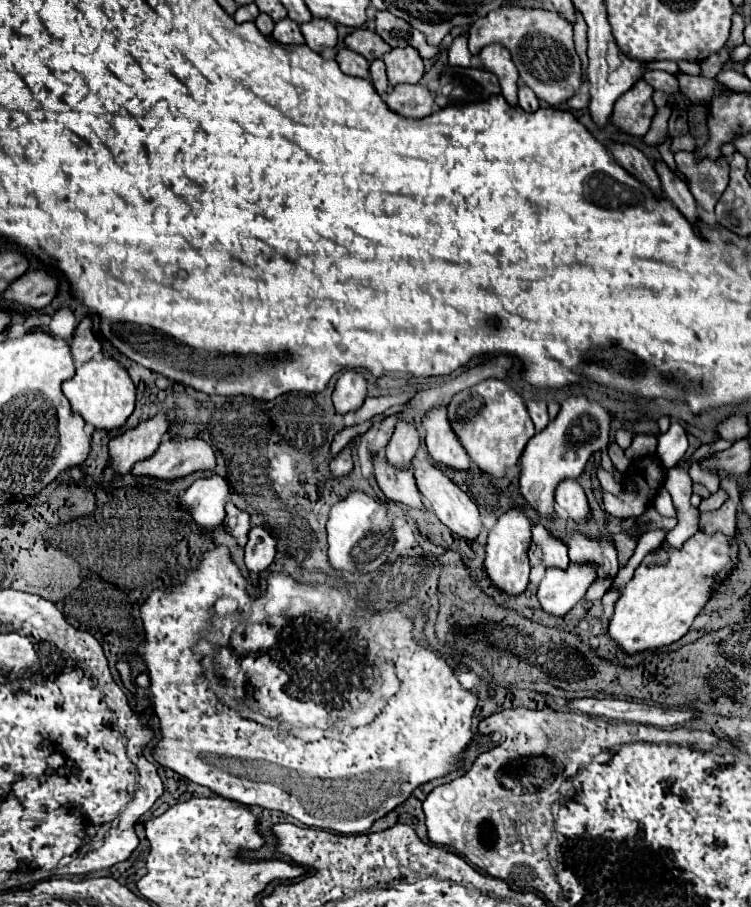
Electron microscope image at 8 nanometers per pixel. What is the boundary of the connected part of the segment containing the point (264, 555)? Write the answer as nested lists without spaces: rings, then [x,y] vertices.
[[[252,526],[246,544],[246,566],[252,572],[252,578],[258,578],[262,570],[266,570],[276,556],[276,540],[262,526]]]

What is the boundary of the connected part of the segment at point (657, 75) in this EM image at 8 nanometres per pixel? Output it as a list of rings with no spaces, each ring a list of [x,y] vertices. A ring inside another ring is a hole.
[[[648,70],[644,74],[644,80],[654,88],[654,90],[662,90],[666,94],[676,94],[678,92],[678,80],[674,74],[662,72],[662,70]]]

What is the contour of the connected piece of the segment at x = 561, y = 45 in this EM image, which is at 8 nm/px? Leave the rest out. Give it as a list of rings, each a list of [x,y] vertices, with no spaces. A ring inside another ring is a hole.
[[[500,8],[490,12],[486,18],[472,24],[468,46],[476,56],[484,46],[492,42],[500,42],[510,50],[512,60],[520,72],[520,80],[532,88],[540,100],[558,106],[580,90],[582,70],[580,58],[574,50],[572,26],[566,24],[566,20],[556,12],[536,8]]]

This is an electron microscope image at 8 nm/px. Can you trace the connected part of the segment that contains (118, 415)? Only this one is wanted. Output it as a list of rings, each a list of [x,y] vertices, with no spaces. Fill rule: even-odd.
[[[110,358],[88,360],[86,364],[78,366],[76,374],[62,384],[62,392],[70,400],[74,412],[78,412],[94,428],[104,430],[120,428],[132,414],[136,400],[136,386],[130,380],[128,372],[116,360]]]

